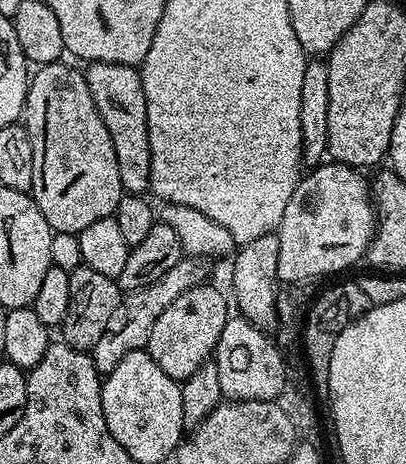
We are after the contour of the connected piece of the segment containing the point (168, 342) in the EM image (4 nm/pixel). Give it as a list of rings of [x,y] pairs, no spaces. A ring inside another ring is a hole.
[[[212,284],[194,286],[189,292],[181,292],[161,316],[157,316],[157,324],[153,324],[153,332],[146,344],[146,351],[161,364],[161,372],[170,378],[182,380],[193,376],[197,368],[214,355],[215,345],[221,336],[221,328],[225,328],[229,317],[227,302],[223,294]]]

